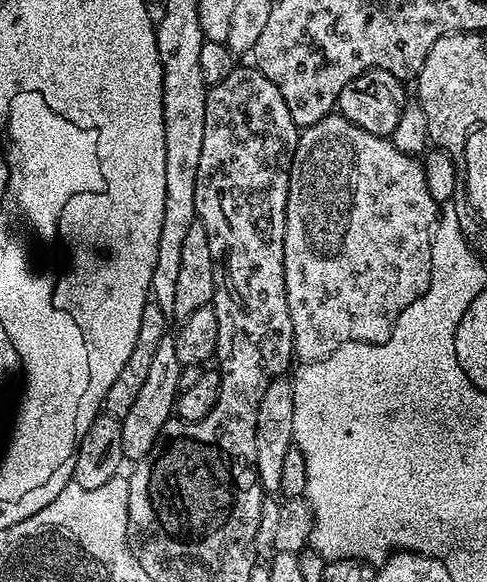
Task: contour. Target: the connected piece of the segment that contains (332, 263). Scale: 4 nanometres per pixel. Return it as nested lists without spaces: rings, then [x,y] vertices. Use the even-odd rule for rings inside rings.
[[[332,113],[313,125],[302,128],[293,153],[291,172],[289,173],[289,197],[287,198],[287,220],[283,238],[283,264],[285,265],[285,289],[289,301],[289,317],[293,317],[294,358],[303,363],[312,363],[323,359],[336,351],[341,345],[352,341],[357,343],[383,343],[391,336],[397,317],[417,297],[429,289],[431,280],[431,237],[439,221],[440,204],[429,193],[425,185],[423,164],[414,154],[402,151],[390,138],[374,135],[361,129],[343,115]]]

